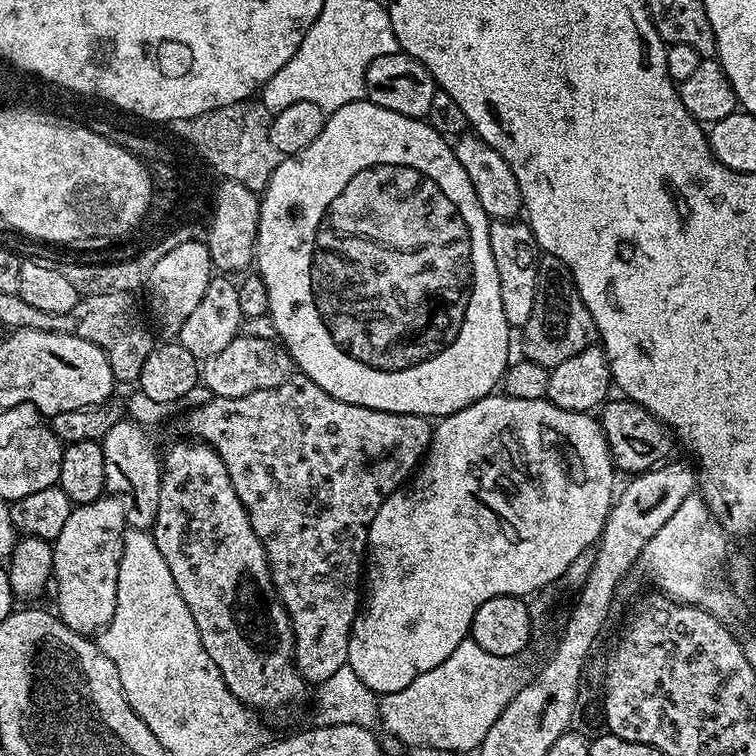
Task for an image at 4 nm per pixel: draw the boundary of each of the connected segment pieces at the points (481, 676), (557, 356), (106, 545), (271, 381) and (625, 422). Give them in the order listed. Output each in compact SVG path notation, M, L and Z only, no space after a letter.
M471 638L462 641L434 670L418 674L410 686L400 692L386 692L379 697L379 723L392 736L416 748L437 748L440 752L475 753L498 714L522 690L526 683L524 668L511 656L490 654Z
M541 255L538 262L538 287L534 294L534 310L530 314L530 322L526 322L524 327L524 359L538 362L551 370L554 366L566 362L566 358L574 358L574 354L582 354L582 350L593 347L596 339L596 323L594 318L590 318L590 310L586 310L567 266L557 256Z
M105 494L89 504L75 505L66 526L62 526L62 534L53 543L55 611L62 623L82 636L95 637L114 618L125 527L122 501Z
M247 334L236 336L230 346L225 346L219 354L203 361L203 387L208 387L212 396L242 398L246 394L254 394L254 390L270 390L274 386L282 386L282 382L286 382L288 377L293 375L294 365L292 356L283 344L272 340Z
M627 398L619 399L609 399L598 412L600 429L608 443L613 465L621 473L639 474L667 461L671 457L668 455L672 452L672 444L674 445L673 433L642 406Z

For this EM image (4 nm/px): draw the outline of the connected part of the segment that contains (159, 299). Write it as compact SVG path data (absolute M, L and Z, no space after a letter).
M198 241L180 244L151 268L146 288L147 291L150 290L152 314L165 339L172 340L179 337L183 322L186 322L191 311L198 306L199 302L202 302L202 297L206 294L206 288L213 275L214 269L208 245Z

